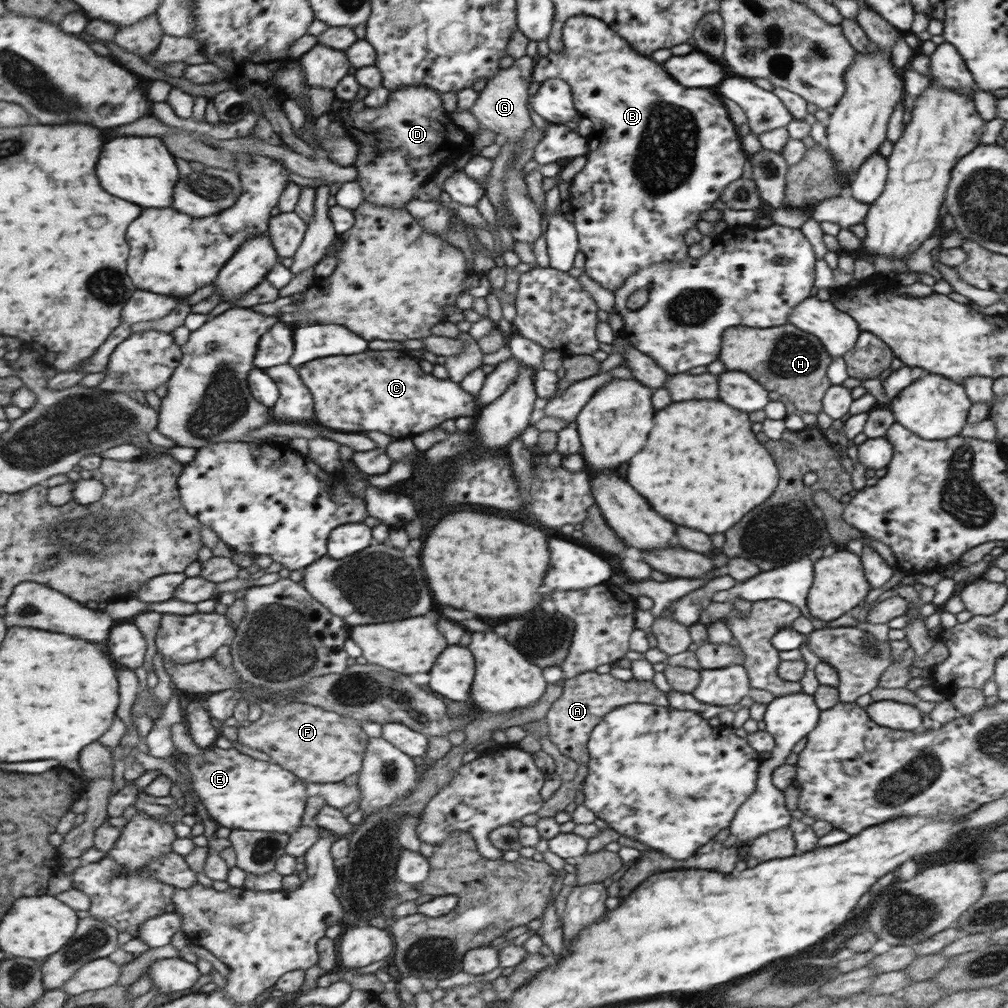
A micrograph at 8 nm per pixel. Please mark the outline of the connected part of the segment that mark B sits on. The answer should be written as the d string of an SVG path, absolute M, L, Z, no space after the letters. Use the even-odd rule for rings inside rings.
M578 15L572 17L565 23L562 29L562 40L565 44L565 49L561 50L559 54L549 52L545 56L541 56L539 61L535 62L534 79L535 82L541 83L550 78L558 78L569 85L572 96L572 103L574 109L581 117L589 119L592 132L586 139L588 151L584 155L586 163L583 168L576 172L569 180L569 202L570 213L573 215L572 225L576 230L576 239L578 240L578 250L583 253L585 257L585 264L583 273L589 278L593 279L599 286L606 288L613 292L615 289L621 288L623 282L639 272L641 269L647 268L649 265L665 265L671 262L683 262L688 257L687 248L688 243L685 241L685 236L691 228L695 228L695 224L699 222L699 212L711 208L711 203L715 202L723 190L737 180L741 176L741 166L745 162L745 154L741 152L741 144L737 140L735 134L735 126L731 124L731 120L727 122L727 112L723 108L723 104L715 98L715 94L711 90L691 90L691 88L683 88L679 86L675 80L671 80L665 70L645 58L639 56L637 51L629 48L629 44L625 40L621 40L621 36L615 34L602 20L593 18L591 16Z

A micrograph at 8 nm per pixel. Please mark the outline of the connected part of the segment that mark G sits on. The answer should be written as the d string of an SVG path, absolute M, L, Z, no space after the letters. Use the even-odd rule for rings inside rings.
M524 55L517 58L509 68L499 70L487 80L483 89L478 92L478 98L469 108L480 127L498 135L499 143L502 143L502 140L521 141L526 130L531 128L531 120L525 108L525 98L527 98L525 84L531 82L531 68L533 68L531 57Z

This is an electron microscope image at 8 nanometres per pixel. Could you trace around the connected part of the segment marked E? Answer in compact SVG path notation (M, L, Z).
M212 746L208 751L198 755L186 756L189 770L193 779L194 790L203 800L212 820L220 826L229 829L256 830L263 832L284 832L293 833L301 827L301 818L305 814L307 798L309 797L309 787L307 783L300 779L294 771L287 770L273 760L261 761L251 756L242 754L235 748L223 750Z

